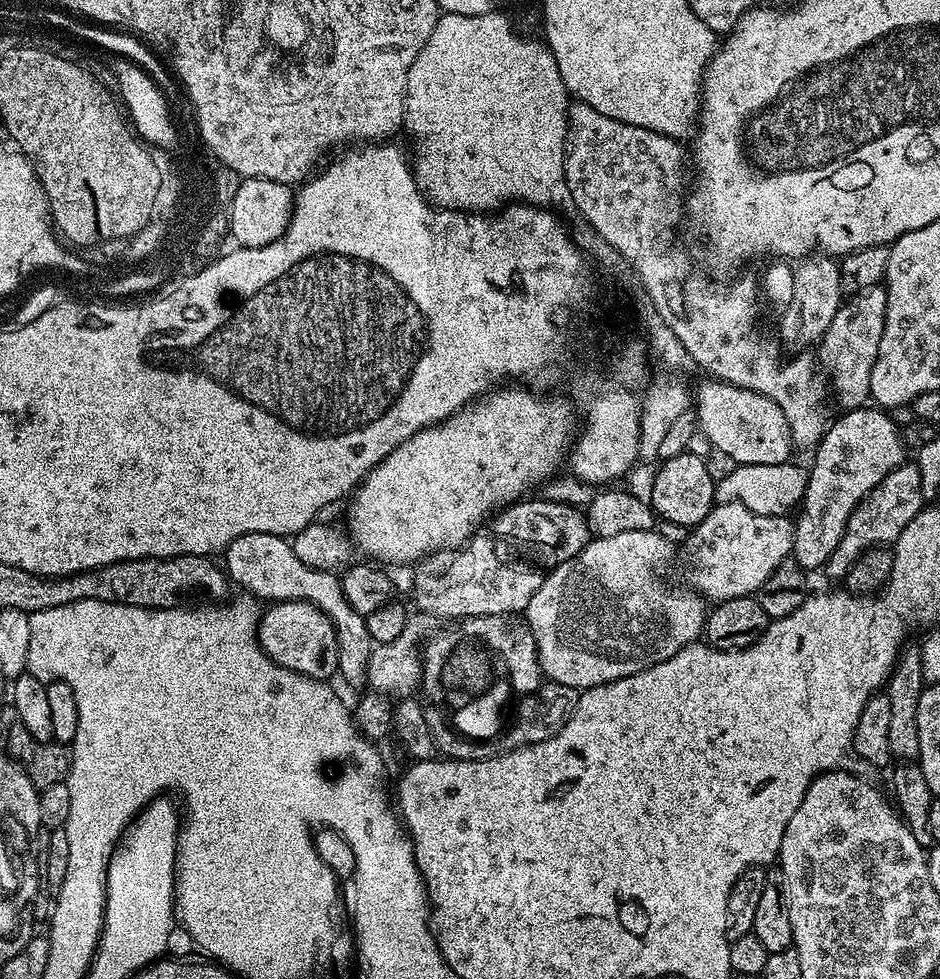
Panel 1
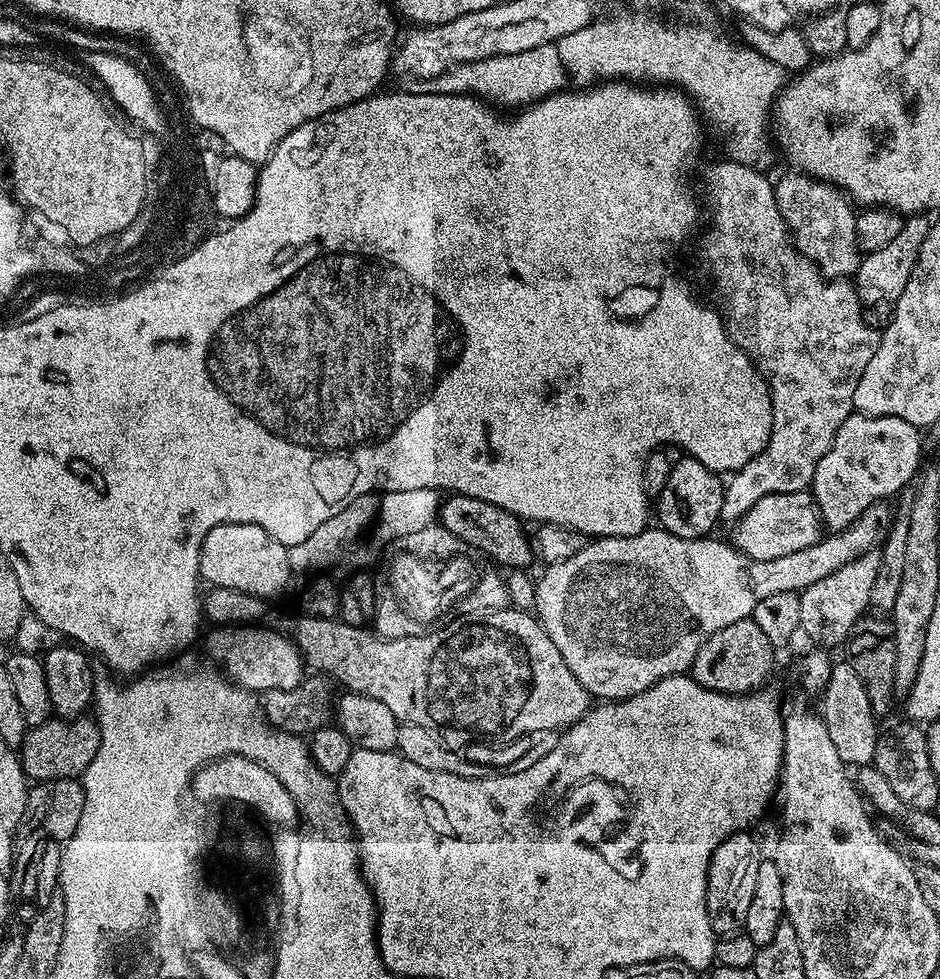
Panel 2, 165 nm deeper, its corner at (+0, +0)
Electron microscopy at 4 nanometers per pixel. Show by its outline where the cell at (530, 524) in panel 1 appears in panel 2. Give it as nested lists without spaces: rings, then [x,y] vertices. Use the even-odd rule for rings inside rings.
[[[448,494],[443,497],[440,505],[438,523],[454,538],[460,540],[461,545],[473,548],[500,564],[505,564],[505,569],[520,570],[525,567],[524,555],[530,550],[530,540],[524,537],[525,525],[517,516],[502,510],[502,506],[494,506],[490,502],[482,502],[482,498],[457,496]]]

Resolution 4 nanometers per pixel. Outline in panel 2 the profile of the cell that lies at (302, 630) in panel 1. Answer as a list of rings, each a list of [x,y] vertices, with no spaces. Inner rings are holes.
[[[216,626],[208,636],[207,659],[233,684],[253,694],[294,690],[306,676],[304,658],[285,633],[267,626]]]

